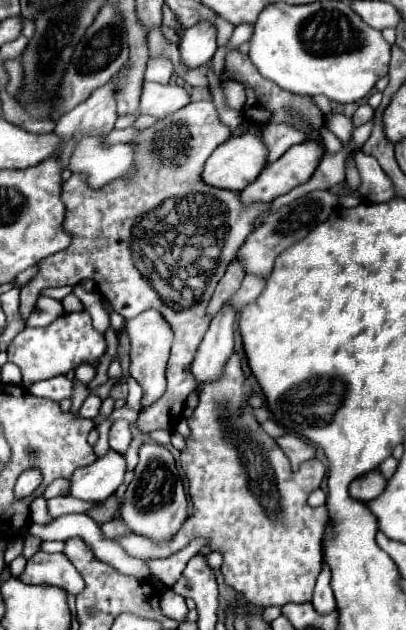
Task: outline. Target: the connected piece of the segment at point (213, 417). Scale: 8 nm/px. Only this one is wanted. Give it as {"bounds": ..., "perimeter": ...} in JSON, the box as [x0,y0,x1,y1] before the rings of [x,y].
{"bounds":[114,353,328,607],"perimeter":[[[232,353],[226,361],[222,379],[214,383],[204,383],[200,387],[200,403],[194,409],[188,425],[192,429],[192,437],[186,439],[186,449],[182,451],[180,463],[188,477],[188,491],[192,499],[192,515],[182,525],[178,535],[168,543],[152,543],[140,535],[120,535],[114,541],[132,557],[140,559],[156,559],[168,557],[194,537],[210,539],[212,551],[220,551],[224,555],[222,575],[230,587],[242,593],[250,603],[268,607],[268,605],[286,605],[290,601],[304,603],[312,599],[312,591],[316,585],[316,577],[322,567],[322,535],[324,525],[328,521],[326,507],[314,509],[308,505],[308,495],[320,487],[326,469],[322,463],[302,463],[298,471],[292,469],[290,459],[278,447],[274,437],[270,437],[260,421],[254,417],[254,409],[250,407],[248,397],[254,393],[254,381],[246,377],[242,369],[242,357]]]}

